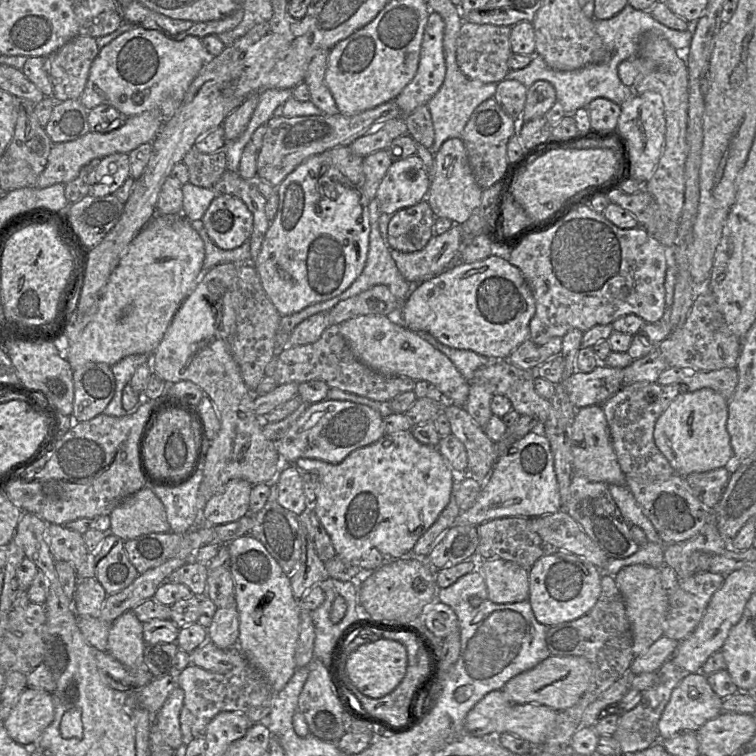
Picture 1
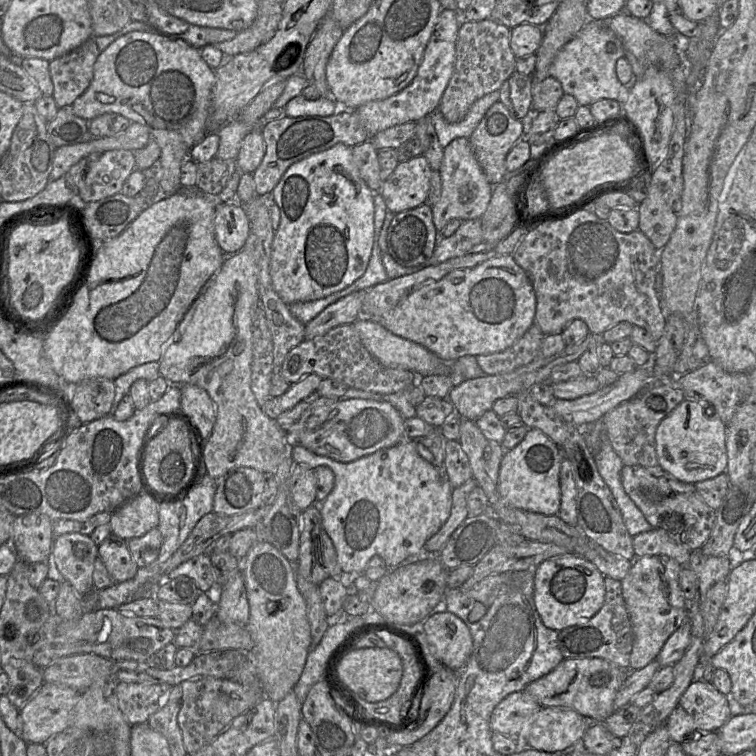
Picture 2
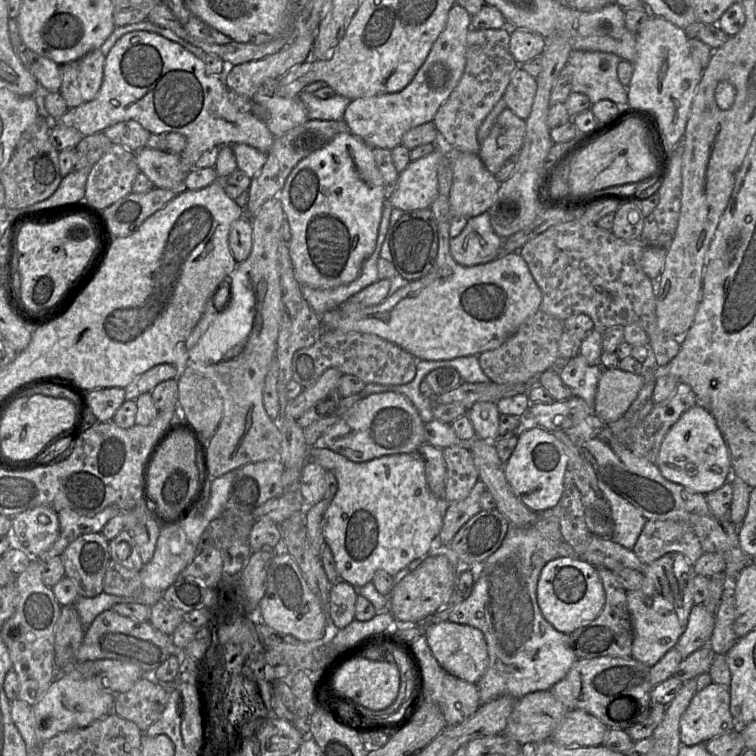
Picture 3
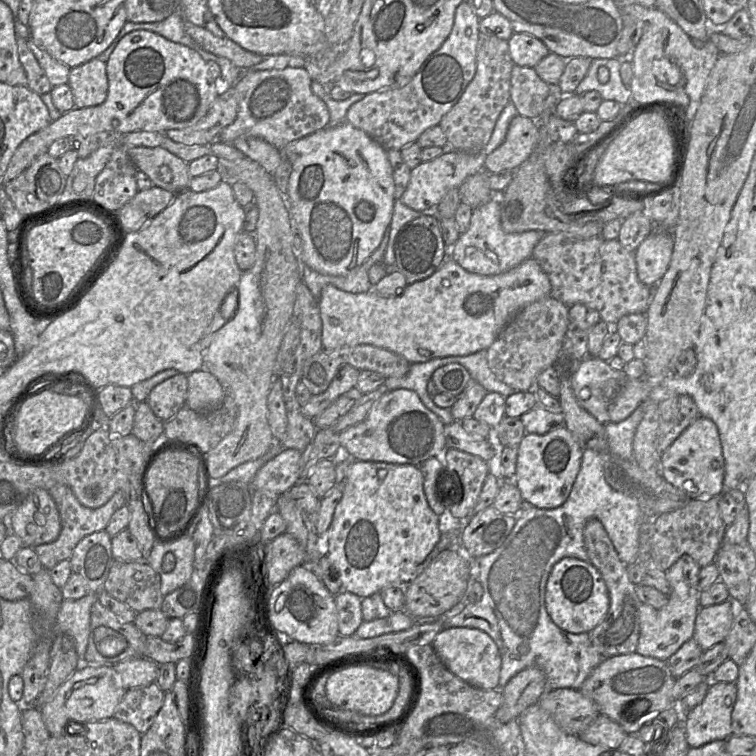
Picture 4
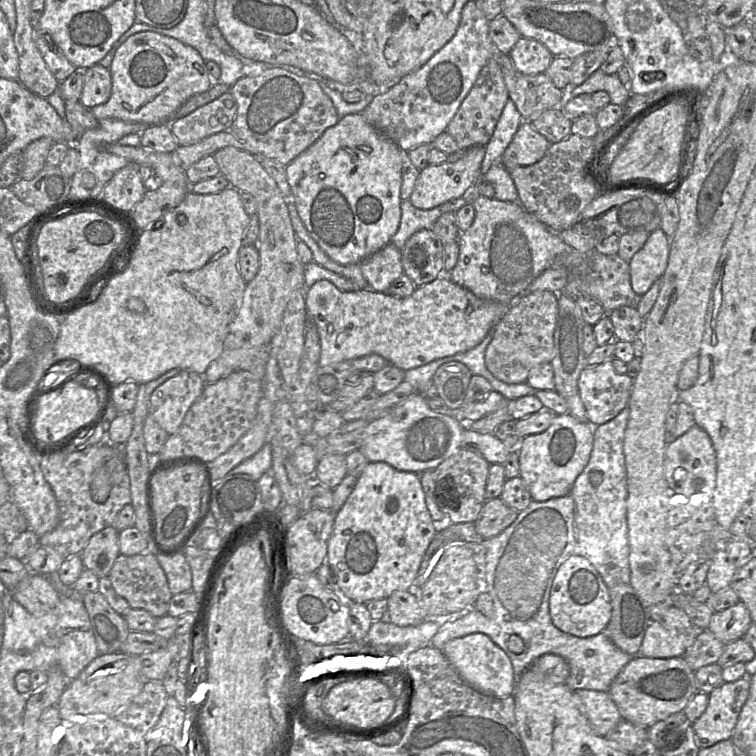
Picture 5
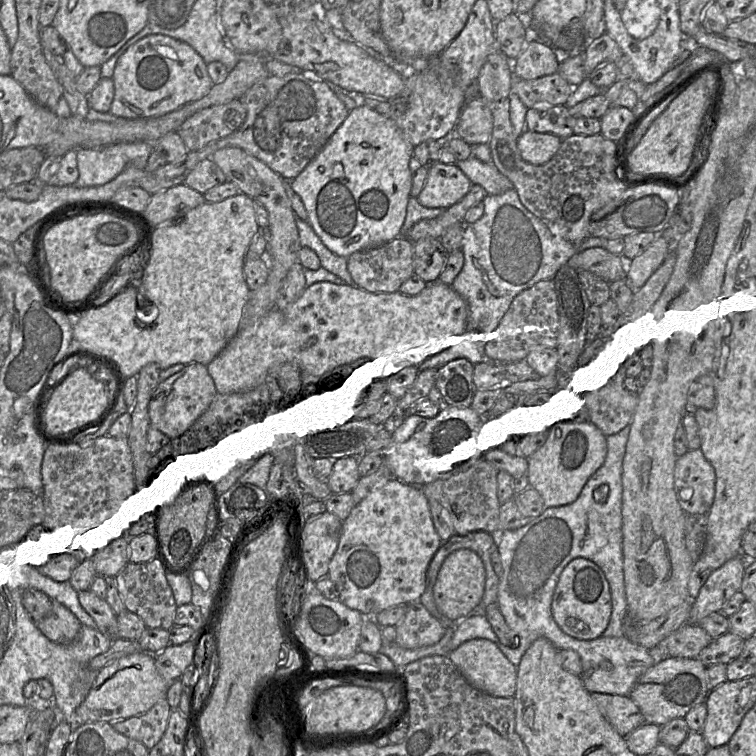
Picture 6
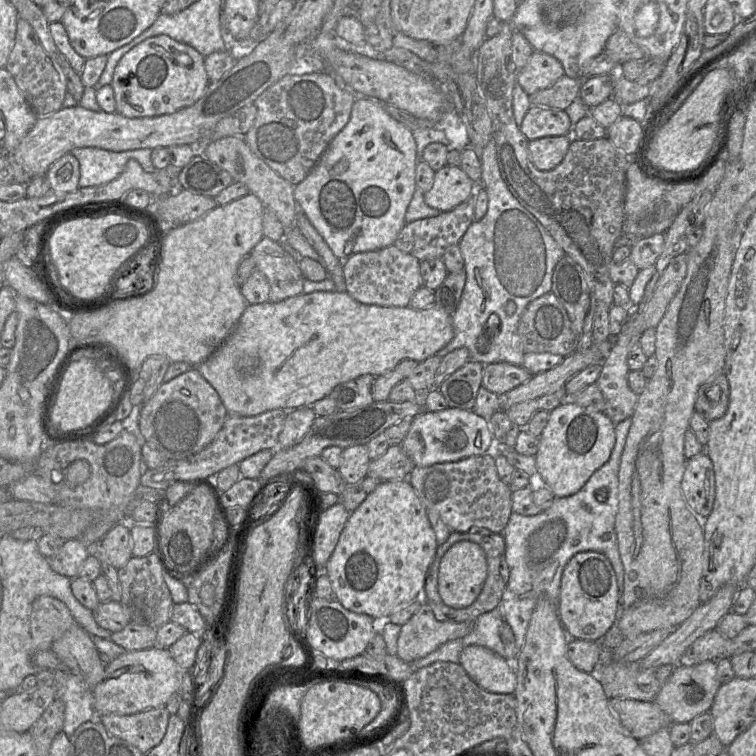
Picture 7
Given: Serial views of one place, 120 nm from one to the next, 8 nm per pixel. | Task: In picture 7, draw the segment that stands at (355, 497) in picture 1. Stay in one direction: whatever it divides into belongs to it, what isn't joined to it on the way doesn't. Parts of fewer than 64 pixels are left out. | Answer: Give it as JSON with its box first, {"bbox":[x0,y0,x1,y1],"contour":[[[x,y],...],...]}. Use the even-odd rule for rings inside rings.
{"bbox":[326,480,438,618],"contour":[[[408,480],[382,481],[374,491],[368,495],[364,502],[355,511],[350,513],[337,546],[326,564],[327,575],[332,583],[333,590],[337,595],[338,602],[345,609],[355,613],[367,614],[372,618],[388,618],[392,613],[408,606],[415,599],[422,599],[426,577],[435,558],[438,546],[435,532],[433,531],[428,518],[428,510],[410,482]]]}

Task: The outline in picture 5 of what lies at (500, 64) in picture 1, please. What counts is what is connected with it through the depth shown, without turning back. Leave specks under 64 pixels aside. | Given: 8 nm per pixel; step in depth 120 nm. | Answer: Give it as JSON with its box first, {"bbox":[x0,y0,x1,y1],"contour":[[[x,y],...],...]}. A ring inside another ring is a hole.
{"bbox":[446,54,509,150],"contour":[[[497,54],[483,66],[474,85],[447,126],[446,132],[454,138],[460,150],[485,146],[489,142],[509,98]]]}

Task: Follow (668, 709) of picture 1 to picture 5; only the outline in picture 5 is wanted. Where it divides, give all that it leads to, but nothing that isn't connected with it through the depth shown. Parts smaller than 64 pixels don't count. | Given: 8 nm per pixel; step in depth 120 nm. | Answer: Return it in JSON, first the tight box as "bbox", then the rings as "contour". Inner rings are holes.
{"bbox":[690,677,749,748],"contour":[[[743,677],[735,682],[723,682],[708,694],[705,711],[690,724],[699,748],[731,739],[749,689],[749,677]]]}

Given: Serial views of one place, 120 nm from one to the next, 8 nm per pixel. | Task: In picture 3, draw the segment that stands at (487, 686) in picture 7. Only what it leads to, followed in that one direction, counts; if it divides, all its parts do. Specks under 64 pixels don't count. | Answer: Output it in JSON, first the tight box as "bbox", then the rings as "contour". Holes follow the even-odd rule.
{"bbox":[426,621,488,684],"contour":[[[442,621],[426,627],[426,640],[438,663],[453,676],[476,684],[488,667],[488,650],[484,634],[470,625]]]}

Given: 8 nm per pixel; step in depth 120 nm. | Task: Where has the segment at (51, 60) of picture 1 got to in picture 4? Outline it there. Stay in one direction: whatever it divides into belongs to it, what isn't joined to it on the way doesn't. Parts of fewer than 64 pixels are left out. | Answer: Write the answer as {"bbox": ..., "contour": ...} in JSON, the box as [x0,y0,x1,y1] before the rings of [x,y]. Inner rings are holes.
{"bbox":[67,57,108,108],"contour":[[[97,57],[71,68],[67,84],[76,108],[102,104],[108,92],[106,63]]]}

